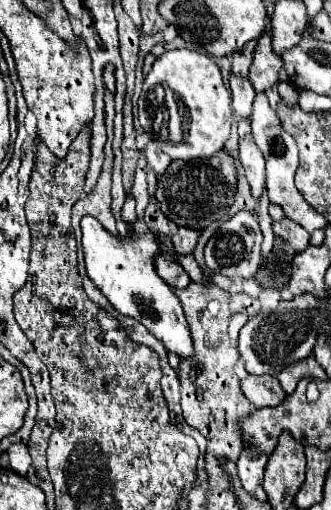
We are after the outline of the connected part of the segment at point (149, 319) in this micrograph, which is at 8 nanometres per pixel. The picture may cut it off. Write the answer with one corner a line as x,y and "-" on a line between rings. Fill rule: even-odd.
84,217
80,225
86,271
94,285
102,289
108,301
122,315
138,319
152,335
156,335
168,351
176,353
182,359
190,359
194,347
180,301
174,297
172,289
156,275
154,269
156,235
148,231
144,237
130,233
126,239
116,239
94,217

